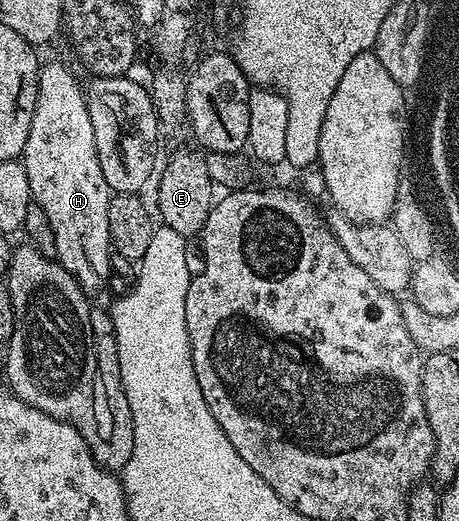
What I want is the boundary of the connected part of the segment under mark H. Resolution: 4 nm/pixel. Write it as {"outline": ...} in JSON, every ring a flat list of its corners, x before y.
{"outline":[[49,61,37,70,37,102,31,119,31,131,27,135,27,147,23,154,32,200,51,219,55,231,55,257,62,267,81,284,82,290,93,285,93,295,106,292,109,284,111,242,109,240,109,198,111,191,95,151,95,131,91,131,91,115,87,115,87,103,82,82,61,61]]}

